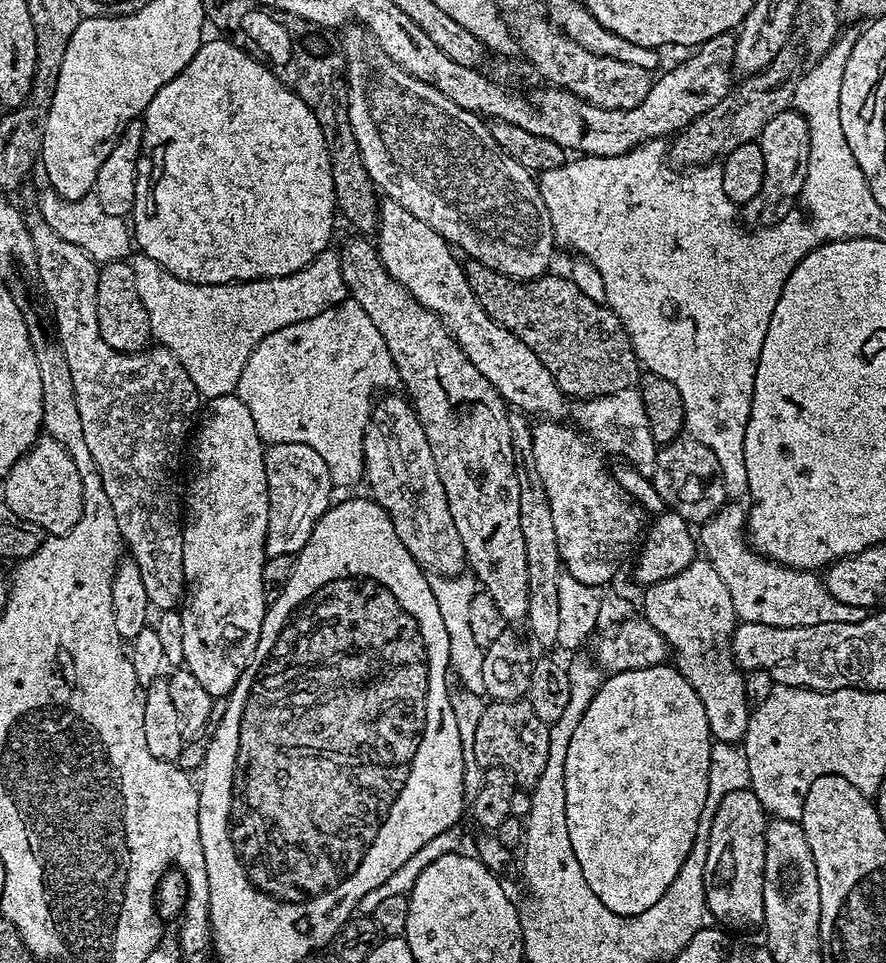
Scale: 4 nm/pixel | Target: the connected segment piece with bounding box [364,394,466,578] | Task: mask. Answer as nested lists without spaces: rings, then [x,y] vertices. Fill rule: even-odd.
[[[396,394],[385,395],[385,400],[379,401],[374,412],[375,419],[368,425],[364,439],[364,476],[366,484],[368,480],[369,486],[372,487],[371,499],[388,511],[388,517],[394,522],[398,538],[402,538],[402,546],[406,546],[408,553],[421,566],[431,573],[455,578],[465,571],[466,557],[462,538],[458,538],[458,526],[454,526],[454,518],[450,516],[442,478],[438,478],[438,466],[434,462],[430,442],[426,438],[420,419],[416,417],[416,409],[403,395],[392,395]]]

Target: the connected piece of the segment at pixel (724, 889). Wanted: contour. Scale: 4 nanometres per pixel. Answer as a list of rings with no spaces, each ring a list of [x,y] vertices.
[[[751,787],[721,796],[717,804],[720,805],[712,816],[712,829],[706,832],[708,861],[704,867],[704,893],[708,911],[713,921],[729,929],[759,929],[764,922],[762,890],[769,817]]]

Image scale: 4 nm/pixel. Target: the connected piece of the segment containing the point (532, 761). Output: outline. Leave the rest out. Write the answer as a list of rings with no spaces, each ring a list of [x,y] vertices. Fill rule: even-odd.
[[[527,699],[492,700],[485,703],[482,719],[474,730],[474,758],[482,770],[507,768],[516,777],[517,785],[533,786],[542,770],[546,770],[546,757],[550,755],[549,727],[534,714],[534,706],[530,706]]]

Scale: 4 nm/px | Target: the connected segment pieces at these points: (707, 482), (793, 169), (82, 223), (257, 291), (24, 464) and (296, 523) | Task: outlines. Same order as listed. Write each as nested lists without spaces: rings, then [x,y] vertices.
[[[681,435],[679,440],[663,445],[657,451],[656,465],[650,477],[657,492],[671,511],[689,525],[699,526],[708,520],[728,500],[722,478],[722,466],[714,458],[714,450],[691,436]]]
[[[795,110],[774,114],[774,118],[766,122],[766,130],[762,130],[758,141],[762,158],[766,162],[766,174],[762,178],[762,190],[758,190],[758,194],[742,206],[742,220],[745,225],[769,228],[786,218],[786,214],[797,207],[810,166],[811,129],[808,117]]]
[[[43,187],[42,190],[37,213],[59,237],[73,242],[98,264],[129,259],[133,255],[134,238],[129,223],[123,217],[107,213],[94,192],[80,199],[62,199],[50,187]]]
[[[329,250],[318,254],[314,262],[289,276],[275,276],[272,280],[245,280],[239,284],[191,284],[170,274],[161,264],[154,262],[154,258],[143,254],[137,255],[131,265],[138,298],[142,298],[142,306],[146,306],[146,312],[150,314],[153,337],[161,340],[164,343],[161,345],[173,352],[178,362],[182,362],[201,397],[211,398],[235,393],[250,354],[258,342],[266,338],[266,334],[274,334],[274,330],[282,330],[282,326],[314,318],[314,314],[346,299],[348,286],[344,281],[341,259],[339,251]]]
[[[41,438],[32,445],[24,458],[3,477],[2,498],[22,518],[37,524],[46,534],[65,536],[84,513],[84,490],[78,466],[62,444],[51,438]]]
[[[298,442],[271,445],[265,451],[266,482],[270,498],[270,522],[264,550],[268,556],[295,557],[306,546],[314,526],[333,503],[334,485],[318,450]]]

